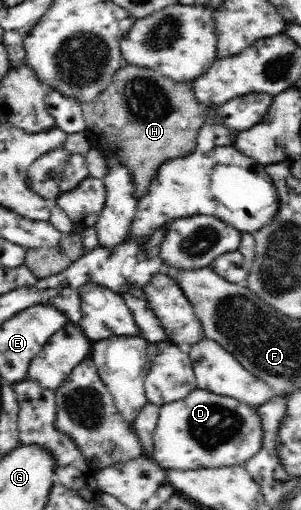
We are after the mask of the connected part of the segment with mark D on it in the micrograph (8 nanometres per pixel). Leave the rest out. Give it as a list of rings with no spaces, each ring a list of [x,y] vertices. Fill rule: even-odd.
[[[194,389],[179,401],[160,406],[153,433],[151,457],[163,469],[213,469],[241,465],[261,449],[263,430],[254,407],[233,399]]]

